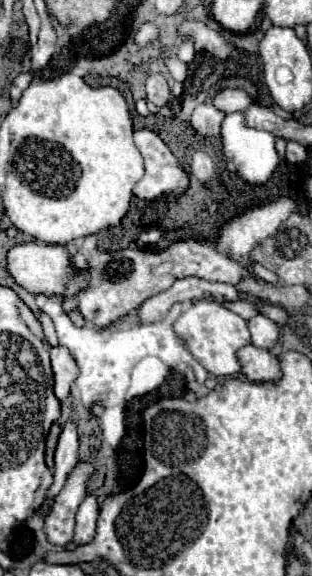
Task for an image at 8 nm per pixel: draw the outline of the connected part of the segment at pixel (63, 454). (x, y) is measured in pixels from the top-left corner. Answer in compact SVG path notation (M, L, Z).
M69 420L63 426L63 432L61 432L59 442L57 442L57 450L55 450L55 482L47 490L47 500L41 506L41 512L47 512L47 508L51 506L51 498L57 496L59 490L63 488L67 474L73 470L73 466L77 462L77 450L79 450L77 426Z

